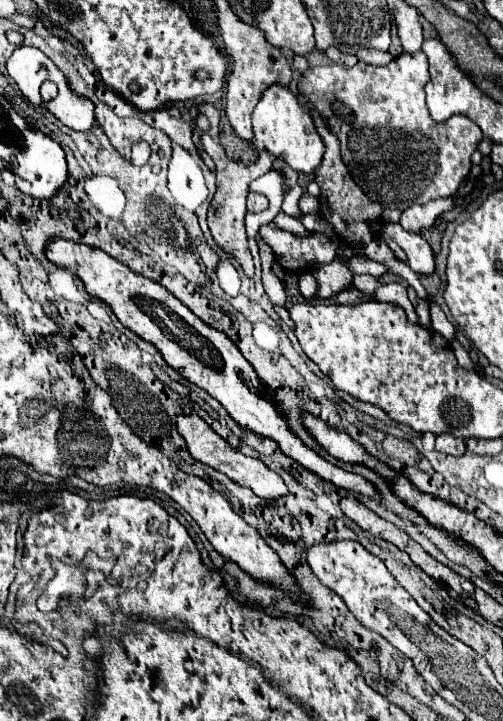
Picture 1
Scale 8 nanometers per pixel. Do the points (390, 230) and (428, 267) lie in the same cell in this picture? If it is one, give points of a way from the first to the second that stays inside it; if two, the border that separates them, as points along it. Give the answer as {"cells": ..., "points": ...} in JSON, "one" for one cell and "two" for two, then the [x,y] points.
{"cells":"one","points":[[412,245]]}

